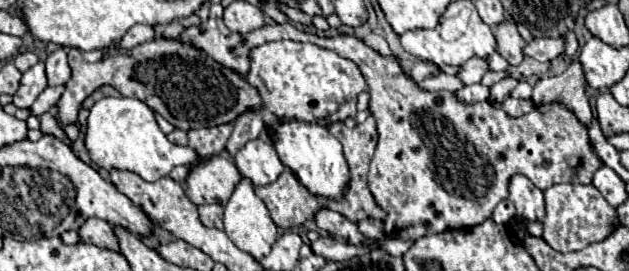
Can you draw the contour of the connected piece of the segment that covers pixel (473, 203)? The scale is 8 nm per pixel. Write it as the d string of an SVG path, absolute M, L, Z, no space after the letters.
M209 19L201 25L185 27L185 31L179 35L181 43L187 43L195 49L205 51L211 59L215 59L227 69L233 69L241 77L245 77L249 71L249 51L253 47L259 47L267 41L277 41L277 39L309 41L319 47L327 47L337 55L357 63L359 71L363 73L367 81L367 93L371 97L369 111L375 117L377 131L379 131L379 143L369 169L369 191L375 197L377 205L387 213L387 219L383 221L387 237L415 241L423 235L479 225L483 223L483 219L491 217L491 211L497 207L501 199L507 199L507 183L515 173L527 175L533 185L545 191L547 187L557 183L591 183L591 175L601 167L599 157L593 153L589 145L587 127L567 107L559 103L539 105L535 107L535 111L519 119L511 119L505 111L495 109L489 101L461 103L449 91L439 91L439 93L421 91L417 83L403 73L401 65L395 59L379 55L357 37L307 35L303 31L297 31L289 23L265 25L261 29L241 35L241 33L229 31L223 19Z

